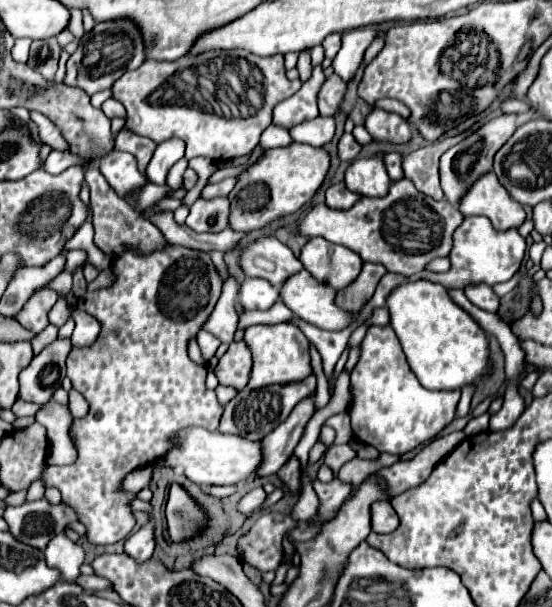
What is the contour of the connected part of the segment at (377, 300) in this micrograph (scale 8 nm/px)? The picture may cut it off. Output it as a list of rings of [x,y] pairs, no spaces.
[[[469,216],[463,220],[463,224],[455,230],[453,234],[453,247],[449,254],[451,258],[451,270],[445,274],[433,274],[423,270],[415,276],[403,276],[403,274],[385,274],[373,294],[373,298],[367,302],[367,306],[363,308],[361,320],[365,320],[373,308],[385,306],[387,296],[397,288],[397,284],[405,284],[405,282],[417,282],[417,280],[429,280],[429,282],[437,282],[443,284],[445,288],[463,288],[469,284],[479,284],[485,282],[489,286],[495,286],[499,282],[507,282],[511,280],[511,276],[519,270],[521,262],[525,256],[525,240],[519,236],[519,232],[515,228],[511,228],[509,232],[497,232],[491,226],[489,218],[481,218],[481,216]]]

